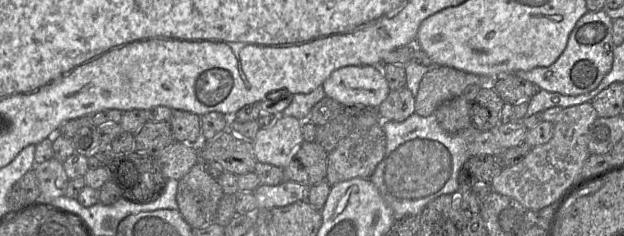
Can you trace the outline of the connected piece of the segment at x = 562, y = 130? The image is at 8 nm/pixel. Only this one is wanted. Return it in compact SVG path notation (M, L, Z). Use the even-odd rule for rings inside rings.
M588 102L564 108L558 120L554 123L551 139L545 144L532 147L528 154L517 164L505 167L490 184L491 190L516 200L526 210L536 212L555 202L557 203L565 192L587 177L581 176L581 174L584 163L590 157L588 150L589 128L597 117L598 114L595 108Z

